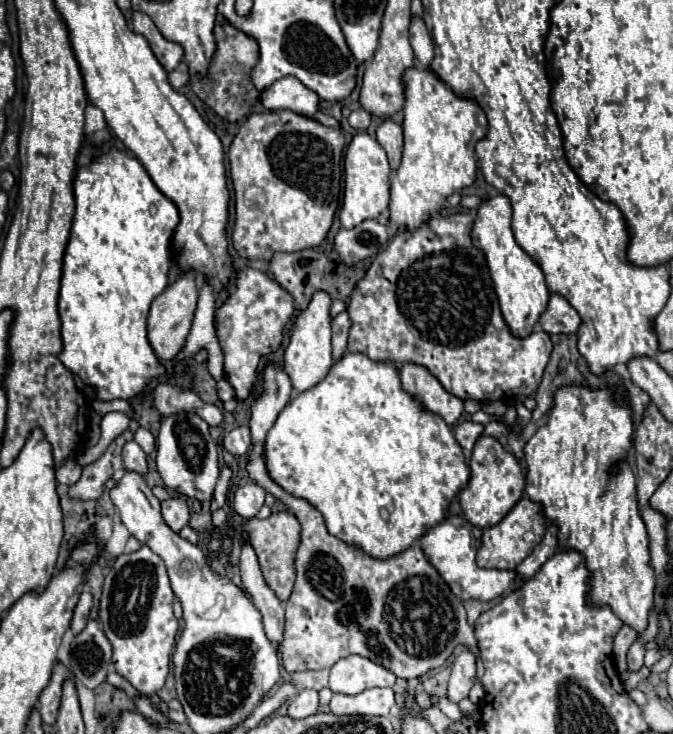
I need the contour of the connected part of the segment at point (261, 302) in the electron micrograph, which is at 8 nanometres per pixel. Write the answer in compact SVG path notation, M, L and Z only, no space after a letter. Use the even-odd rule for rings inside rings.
M237 270L237 288L215 312L217 336L225 354L225 380L233 386L237 400L249 400L259 386L259 364L265 356L277 352L283 342L287 322L295 314L293 298L265 270Z

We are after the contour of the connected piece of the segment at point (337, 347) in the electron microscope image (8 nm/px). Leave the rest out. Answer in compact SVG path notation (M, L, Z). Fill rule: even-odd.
M341 312L335 320L333 320L333 358L335 362L339 362L343 358L343 354L347 352L347 332L349 332L349 316L347 312Z

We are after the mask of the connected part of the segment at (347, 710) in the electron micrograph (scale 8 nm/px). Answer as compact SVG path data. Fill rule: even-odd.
M371 688L355 696L333 694L329 708L335 716L389 716L393 704L395 696L391 688Z

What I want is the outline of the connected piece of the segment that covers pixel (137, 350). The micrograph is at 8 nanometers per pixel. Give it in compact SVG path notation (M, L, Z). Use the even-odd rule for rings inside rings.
M121 150L101 154L89 166L81 168L73 182L73 196L77 208L63 256L59 292L63 338L59 360L67 370L93 388L93 400L111 402L121 398L133 402L147 392L151 380L165 376L165 366L147 338L147 316L153 298L159 296L169 284L171 238L179 224L179 212L177 206L159 192L139 160Z

